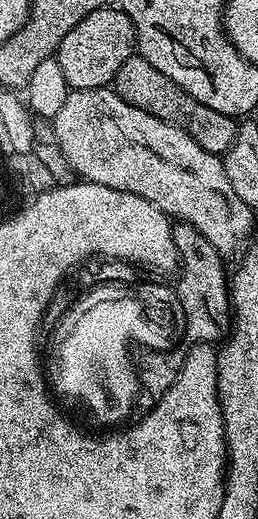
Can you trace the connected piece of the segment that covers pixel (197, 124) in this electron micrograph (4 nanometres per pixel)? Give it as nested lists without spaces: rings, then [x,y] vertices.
[[[140,55],[129,57],[127,63],[119,67],[111,88],[127,103],[187,131],[187,135],[191,135],[191,139],[195,139],[195,143],[199,143],[203,151],[224,155],[233,142],[233,136],[237,134],[238,122],[234,118],[219,111],[211,111],[211,107],[203,107],[199,99],[191,99],[187,91],[171,83],[171,79],[163,75],[163,71],[155,71],[155,67],[151,67],[151,63],[147,63],[147,59]]]

